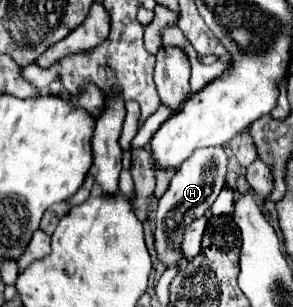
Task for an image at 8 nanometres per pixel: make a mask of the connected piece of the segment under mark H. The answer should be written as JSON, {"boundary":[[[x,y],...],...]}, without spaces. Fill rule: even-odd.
{"boundary":[[[221,145],[197,149],[197,153],[193,153],[173,175],[165,195],[159,199],[157,229],[155,229],[155,249],[159,259],[167,267],[175,265],[181,259],[181,251],[179,251],[181,233],[193,219],[205,217],[209,213],[221,187],[225,185],[225,175],[227,175],[227,153]]]}

